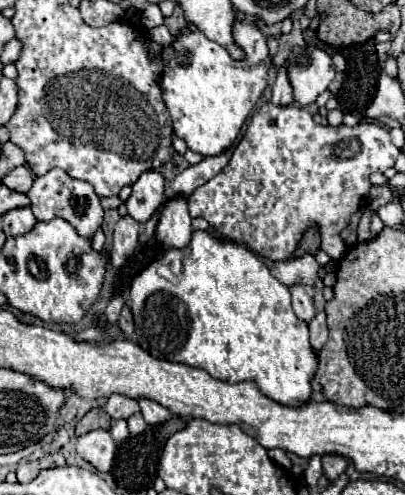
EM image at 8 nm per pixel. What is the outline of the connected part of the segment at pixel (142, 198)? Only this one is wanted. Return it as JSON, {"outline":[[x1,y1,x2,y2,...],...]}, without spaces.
{"outline":[[146,171,132,185,132,195,126,201,128,215,138,223,146,223,164,203,164,177,158,171]]}

